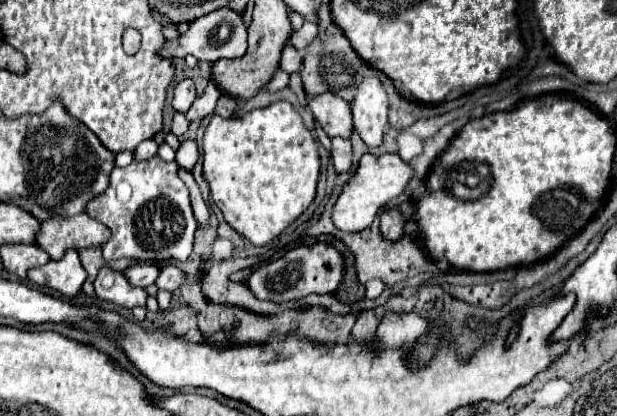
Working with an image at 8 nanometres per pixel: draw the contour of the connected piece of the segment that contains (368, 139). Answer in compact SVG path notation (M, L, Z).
M366 77L350 103L356 133L368 147L382 145L382 135L388 129L388 97L376 77Z

